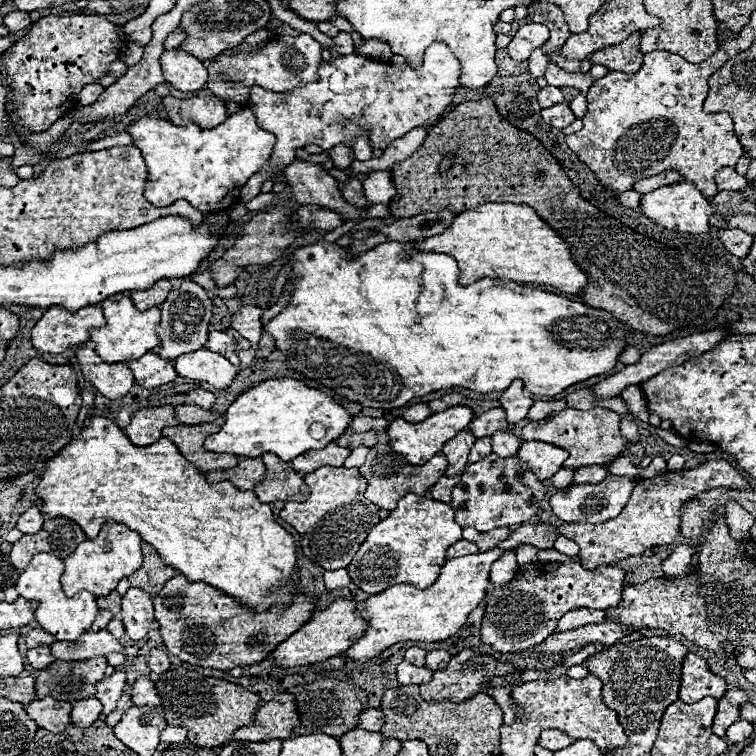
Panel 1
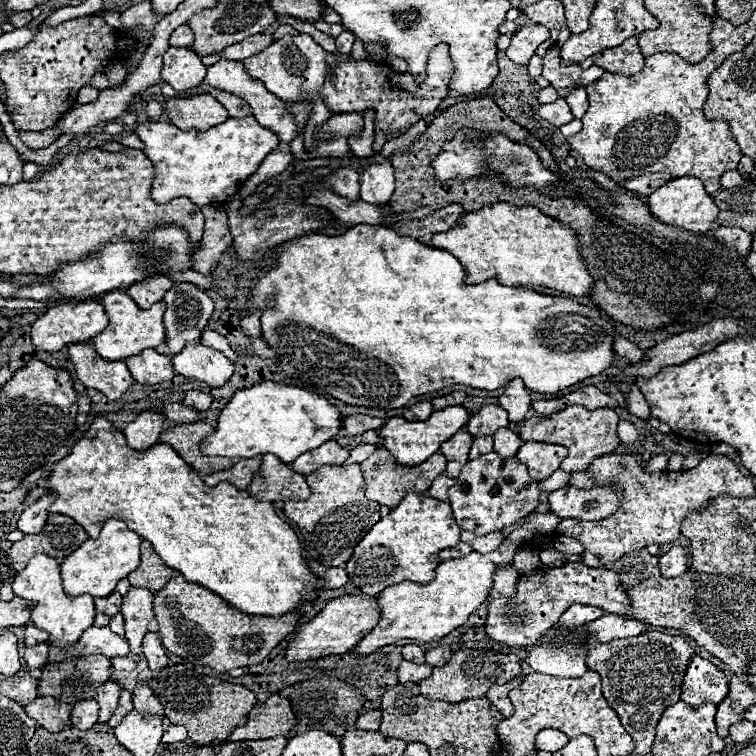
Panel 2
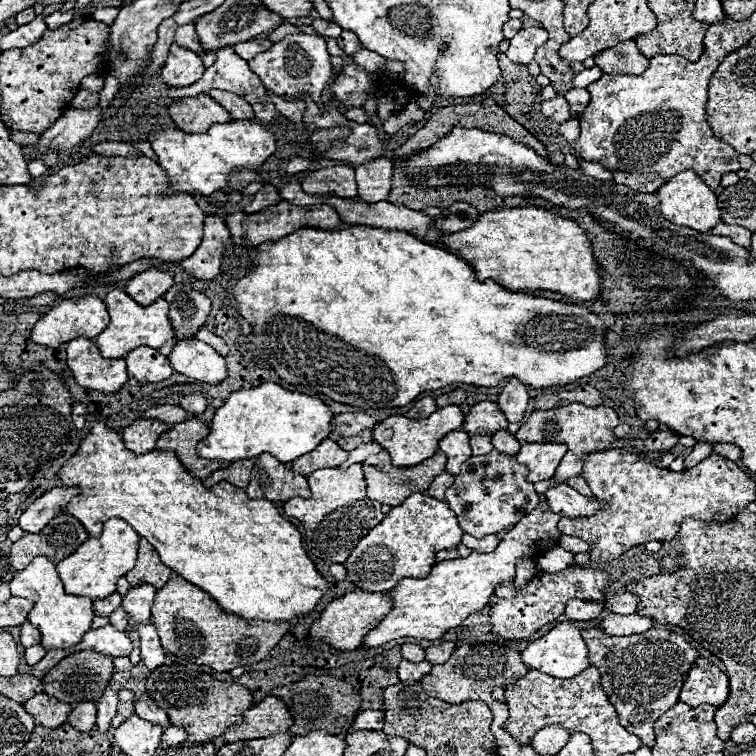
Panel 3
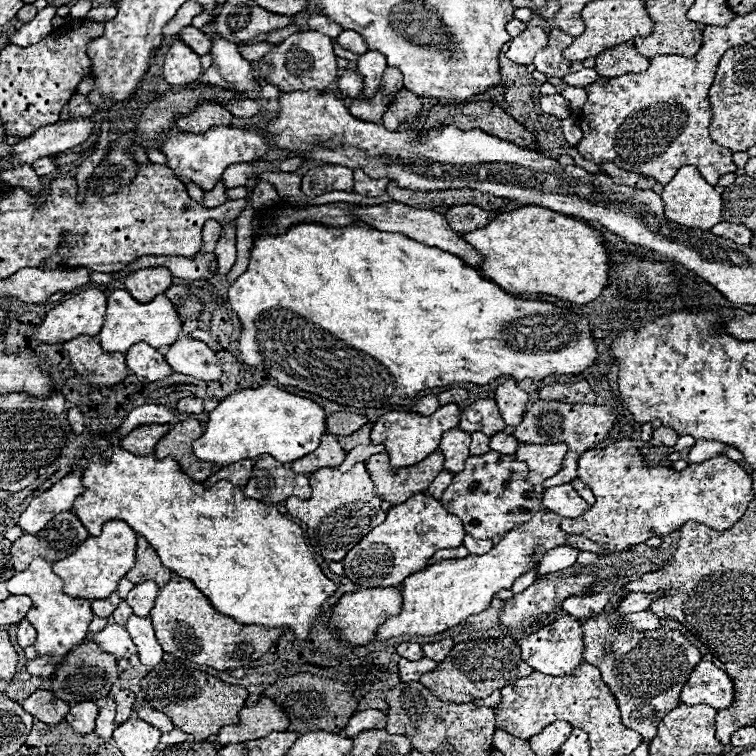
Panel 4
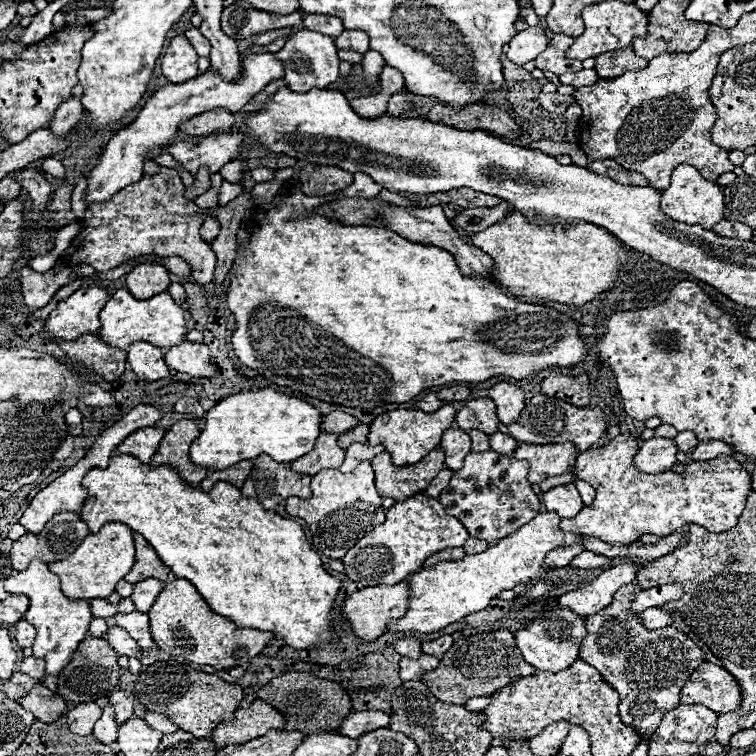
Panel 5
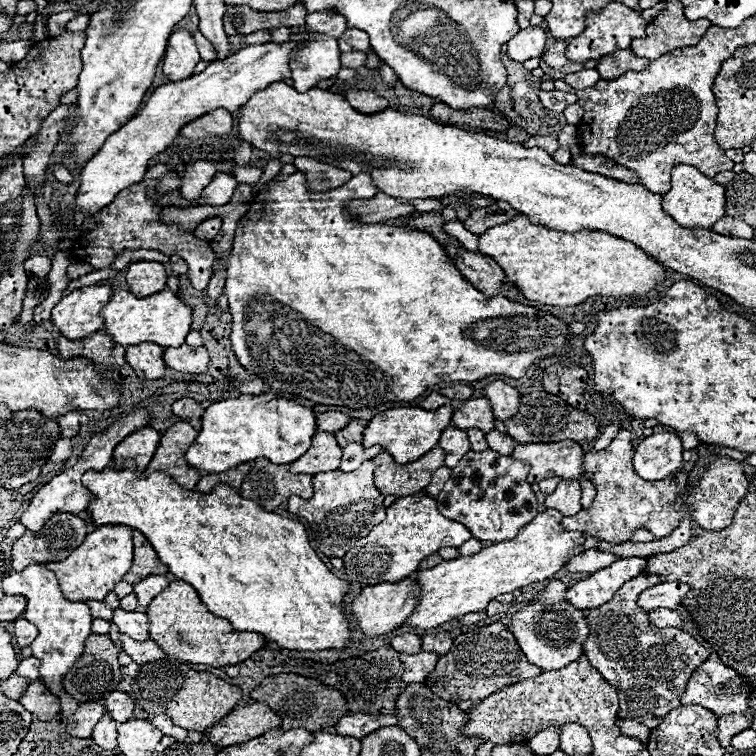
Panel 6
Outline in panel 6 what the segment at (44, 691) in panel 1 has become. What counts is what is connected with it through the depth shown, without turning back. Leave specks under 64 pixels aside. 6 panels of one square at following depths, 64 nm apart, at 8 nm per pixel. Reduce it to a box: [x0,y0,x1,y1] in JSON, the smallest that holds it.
[62,634,122,702]

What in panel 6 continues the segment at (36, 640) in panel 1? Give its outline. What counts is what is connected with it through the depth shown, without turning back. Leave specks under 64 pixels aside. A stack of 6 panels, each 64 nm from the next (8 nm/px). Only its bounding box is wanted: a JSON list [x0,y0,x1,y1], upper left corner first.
[14,618,38,646]

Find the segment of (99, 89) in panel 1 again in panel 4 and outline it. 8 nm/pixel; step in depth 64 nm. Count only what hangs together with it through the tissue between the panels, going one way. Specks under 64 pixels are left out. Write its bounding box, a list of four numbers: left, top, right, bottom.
[60,94,96,118]

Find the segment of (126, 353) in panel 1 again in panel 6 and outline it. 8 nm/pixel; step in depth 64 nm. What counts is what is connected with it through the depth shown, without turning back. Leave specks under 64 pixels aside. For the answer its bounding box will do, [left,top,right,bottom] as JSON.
[100,290,192,348]

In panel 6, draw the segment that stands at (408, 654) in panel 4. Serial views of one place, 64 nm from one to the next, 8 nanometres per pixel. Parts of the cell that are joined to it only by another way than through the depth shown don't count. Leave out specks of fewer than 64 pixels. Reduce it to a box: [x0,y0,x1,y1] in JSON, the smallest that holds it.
[390,634,422,654]

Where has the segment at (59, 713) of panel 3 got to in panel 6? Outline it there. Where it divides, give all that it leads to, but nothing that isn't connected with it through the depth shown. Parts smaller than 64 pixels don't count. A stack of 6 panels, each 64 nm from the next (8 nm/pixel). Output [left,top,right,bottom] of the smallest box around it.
[18,680,60,722]

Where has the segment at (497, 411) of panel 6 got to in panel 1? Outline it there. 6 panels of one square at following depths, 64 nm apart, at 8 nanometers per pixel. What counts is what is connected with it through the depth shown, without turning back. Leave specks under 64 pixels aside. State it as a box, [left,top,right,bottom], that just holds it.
[500,380,534,424]

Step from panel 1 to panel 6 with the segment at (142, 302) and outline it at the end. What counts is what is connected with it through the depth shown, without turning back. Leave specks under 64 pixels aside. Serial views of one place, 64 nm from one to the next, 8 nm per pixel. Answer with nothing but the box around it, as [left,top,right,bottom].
[126,262,168,298]

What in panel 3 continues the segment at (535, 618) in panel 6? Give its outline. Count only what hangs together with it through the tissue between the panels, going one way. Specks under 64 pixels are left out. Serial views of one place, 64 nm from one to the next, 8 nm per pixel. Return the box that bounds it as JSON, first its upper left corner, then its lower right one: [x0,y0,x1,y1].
[522,622,590,678]

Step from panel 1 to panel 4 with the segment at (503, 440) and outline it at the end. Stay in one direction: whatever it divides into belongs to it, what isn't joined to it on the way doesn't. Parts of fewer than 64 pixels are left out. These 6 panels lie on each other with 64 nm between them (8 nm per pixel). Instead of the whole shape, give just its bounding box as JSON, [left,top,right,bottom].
[490,432,518,454]

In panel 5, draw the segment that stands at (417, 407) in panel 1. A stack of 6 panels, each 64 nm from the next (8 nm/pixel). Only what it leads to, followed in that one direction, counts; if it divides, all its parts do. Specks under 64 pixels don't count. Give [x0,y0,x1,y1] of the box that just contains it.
[418,392,444,414]

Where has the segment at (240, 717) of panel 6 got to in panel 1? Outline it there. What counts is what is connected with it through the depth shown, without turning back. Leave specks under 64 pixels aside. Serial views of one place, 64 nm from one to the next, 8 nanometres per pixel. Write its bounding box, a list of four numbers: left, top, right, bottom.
[234,694,300,742]

